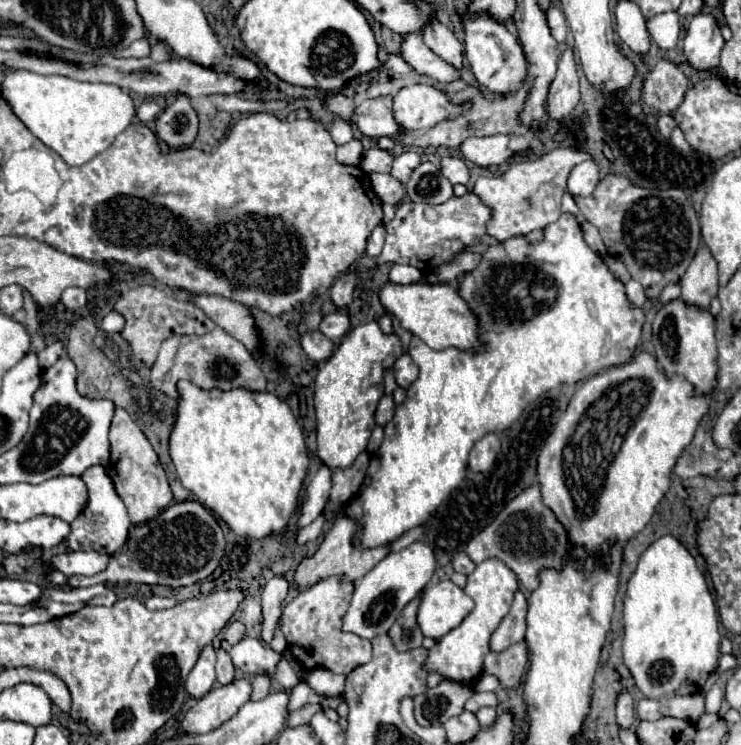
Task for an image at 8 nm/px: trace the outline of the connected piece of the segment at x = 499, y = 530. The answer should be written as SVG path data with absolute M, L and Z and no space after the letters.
M537 485L521 491L511 503L503 507L503 511L489 523L477 537L473 537L465 549L473 563L481 563L489 557L499 557L511 571L515 571L517 579L525 585L527 591L537 587L537 573L543 567L561 569L567 559L567 531L555 519L549 507L541 503L541 493Z

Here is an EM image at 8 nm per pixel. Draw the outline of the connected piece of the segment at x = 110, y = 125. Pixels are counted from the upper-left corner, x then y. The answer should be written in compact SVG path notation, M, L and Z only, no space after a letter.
M9 71L1 83L1 95L25 127L69 165L83 165L103 153L135 117L131 97L119 87L83 83L63 75Z

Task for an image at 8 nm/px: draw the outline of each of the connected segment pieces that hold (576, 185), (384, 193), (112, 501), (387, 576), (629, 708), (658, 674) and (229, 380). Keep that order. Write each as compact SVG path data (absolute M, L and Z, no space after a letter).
M583 161L583 163L573 167L573 171L569 175L569 181L567 181L567 191L571 195L587 197L587 195L593 193L597 183L599 183L597 165L593 161Z
M371 173L369 179L371 179L375 195L383 203L391 203L391 205L401 203L401 199L403 199L403 185L395 177L385 175L385 173Z
M101 465L89 467L81 475L81 479L85 481L85 485L89 489L89 503L83 509L83 513L71 523L71 533L67 537L69 549L71 551L99 551L105 555L113 555L115 551L119 551L125 545L125 541L129 537L131 521L129 521L127 509L123 507L123 501L115 493L111 479Z
M415 541L399 553L389 553L383 561L379 561L363 579L355 583L355 593L347 613L343 615L343 631L355 633L361 639L373 639L379 635L387 635L403 607L413 601L419 591L427 585L435 571L435 555L429 545Z
M621 693L617 699L617 723L623 729L629 729L635 721L635 705L629 693Z
M665 535L657 539L639 557L639 565L627 585L623 627L625 627L625 635L622 639L623 661L629 667L639 691L649 699L663 699L675 693L679 685L685 681L691 669L691 663L699 651L715 649L715 655L719 655L717 653L719 641L721 641L719 621L717 621L717 609L709 593L707 581L699 571L695 559L691 557L691 553L673 535Z
M221 327L213 329L211 333L199 337L199 335L179 335L163 341L159 357L155 365L151 367L151 383L155 389L163 391L165 395L179 399L177 383L179 379L187 379L195 383L199 389L245 389L245 391L265 391L265 375L253 355L227 331Z

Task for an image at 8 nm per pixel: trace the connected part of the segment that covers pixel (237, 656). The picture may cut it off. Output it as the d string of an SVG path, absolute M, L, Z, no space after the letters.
M243 637L237 645L233 645L233 651L229 653L233 657L233 665L241 673L251 675L275 675L275 667L281 661L281 653L275 649L263 645L259 639Z

